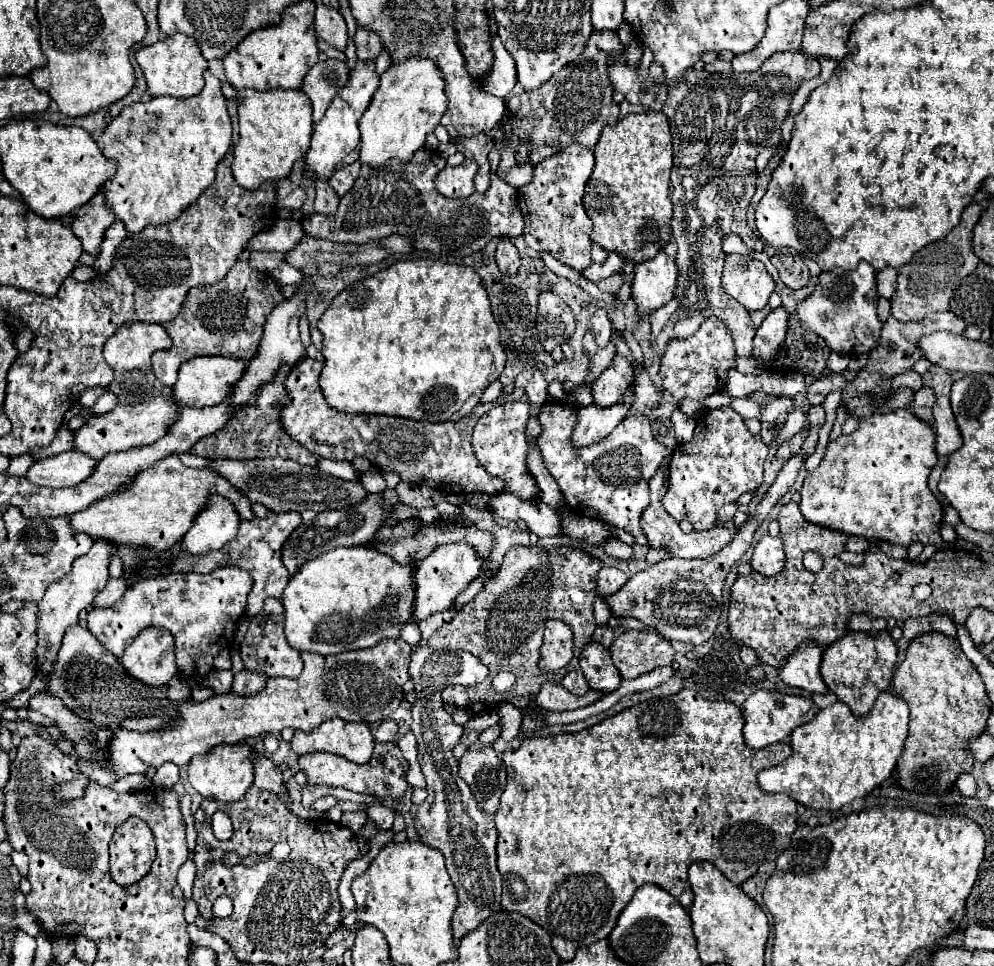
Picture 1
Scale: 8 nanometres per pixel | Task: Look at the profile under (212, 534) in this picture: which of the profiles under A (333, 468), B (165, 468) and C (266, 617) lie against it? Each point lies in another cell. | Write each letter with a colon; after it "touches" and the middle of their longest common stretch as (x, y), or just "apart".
A: apart
B: touches (205, 508)
C: apart

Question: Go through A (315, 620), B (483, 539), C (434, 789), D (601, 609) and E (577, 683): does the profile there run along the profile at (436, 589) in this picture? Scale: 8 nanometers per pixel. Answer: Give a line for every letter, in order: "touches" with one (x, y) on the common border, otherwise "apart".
A: touches (415, 591)
B: touches (476, 553)
C: touches (434, 613)
D: apart
E: apart

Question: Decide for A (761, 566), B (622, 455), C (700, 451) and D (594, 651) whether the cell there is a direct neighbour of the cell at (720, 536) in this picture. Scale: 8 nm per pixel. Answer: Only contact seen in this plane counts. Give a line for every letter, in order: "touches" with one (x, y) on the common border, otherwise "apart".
A: apart
B: touches (642, 528)
C: touches (669, 513)
D: apart

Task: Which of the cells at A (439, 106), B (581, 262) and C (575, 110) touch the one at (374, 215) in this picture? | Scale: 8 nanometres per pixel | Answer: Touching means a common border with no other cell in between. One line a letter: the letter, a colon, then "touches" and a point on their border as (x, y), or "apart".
A: touches (392, 160)
B: touches (521, 211)
C: touches (496, 170)

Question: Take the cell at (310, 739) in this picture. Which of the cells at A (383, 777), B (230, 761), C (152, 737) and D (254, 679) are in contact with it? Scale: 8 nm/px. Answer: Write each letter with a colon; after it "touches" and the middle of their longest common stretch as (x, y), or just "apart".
A: touches (337, 755)
B: apart
C: touches (330, 719)
D: apart

